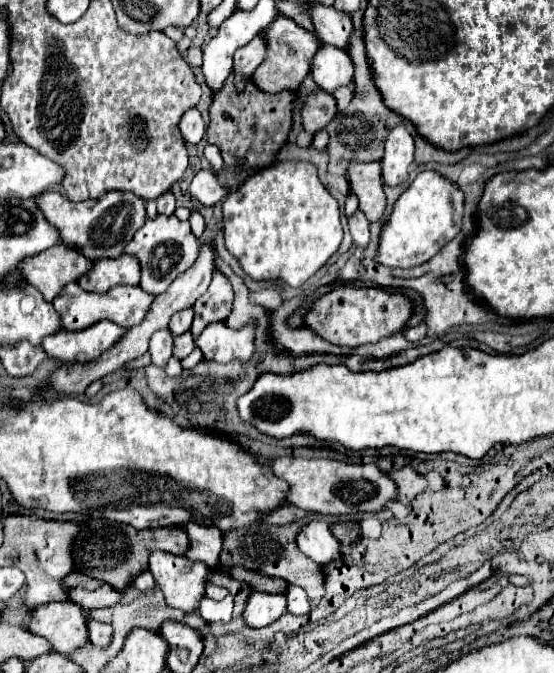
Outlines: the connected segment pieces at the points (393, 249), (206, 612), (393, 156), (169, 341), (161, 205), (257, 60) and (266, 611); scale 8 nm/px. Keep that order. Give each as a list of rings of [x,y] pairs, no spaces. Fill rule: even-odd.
[[[421,171],[399,195],[379,237],[375,261],[387,267],[415,267],[429,261],[461,231],[463,193],[435,171]]]
[[[227,595],[221,601],[213,601],[209,597],[201,599],[201,605],[197,607],[197,613],[207,621],[219,621],[219,623],[229,623],[231,621],[231,611],[233,611],[233,597]]]
[[[403,125],[389,131],[385,139],[385,155],[381,159],[381,177],[385,185],[401,185],[407,181],[413,167],[413,137]]]
[[[161,329],[153,333],[149,343],[149,355],[155,365],[165,367],[167,359],[173,355],[173,335],[169,333],[169,329]]]
[[[171,191],[163,193],[159,199],[157,199],[157,211],[163,213],[163,215],[171,215],[175,211],[175,197]]]
[[[261,35],[249,41],[249,45],[237,49],[233,57],[233,71],[235,71],[237,85],[241,85],[241,81],[245,79],[251,79],[253,71],[261,65],[263,59],[265,59],[265,41]]]
[[[251,591],[249,601],[243,611],[243,621],[247,627],[267,627],[275,619],[279,619],[281,613],[285,613],[285,595],[271,595],[271,593],[257,593]]]

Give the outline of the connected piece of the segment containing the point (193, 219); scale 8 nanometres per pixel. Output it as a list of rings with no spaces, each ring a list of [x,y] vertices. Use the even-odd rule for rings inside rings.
[[[197,209],[191,211],[189,223],[191,223],[191,231],[195,233],[195,237],[201,237],[201,233],[205,231],[205,221],[203,221],[203,215]]]

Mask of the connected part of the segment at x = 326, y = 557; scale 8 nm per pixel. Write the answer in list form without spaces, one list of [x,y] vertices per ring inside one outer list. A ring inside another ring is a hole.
[[[311,521],[297,533],[297,547],[315,563],[329,563],[339,555],[339,541],[331,535],[325,521]]]

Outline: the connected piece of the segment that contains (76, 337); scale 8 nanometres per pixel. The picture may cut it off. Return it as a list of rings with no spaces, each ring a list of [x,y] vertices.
[[[101,321],[97,325],[91,325],[91,329],[81,329],[81,333],[61,329],[61,333],[45,337],[43,349],[47,351],[47,355],[63,363],[87,363],[95,361],[109,347],[113,347],[123,337],[123,333],[125,329],[121,329],[113,321]]]

